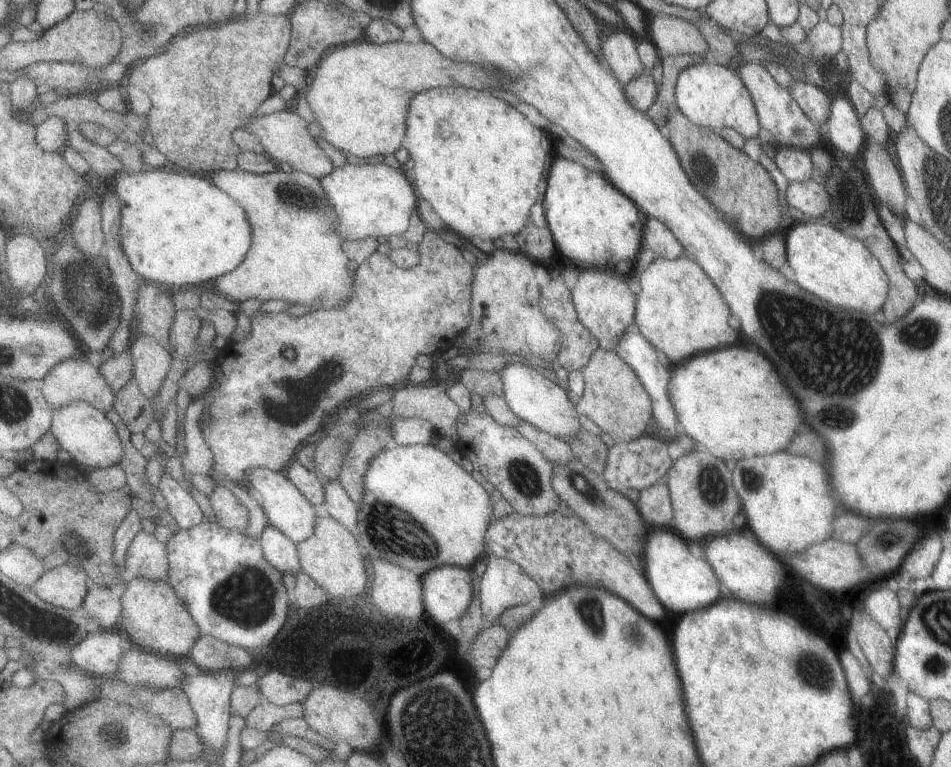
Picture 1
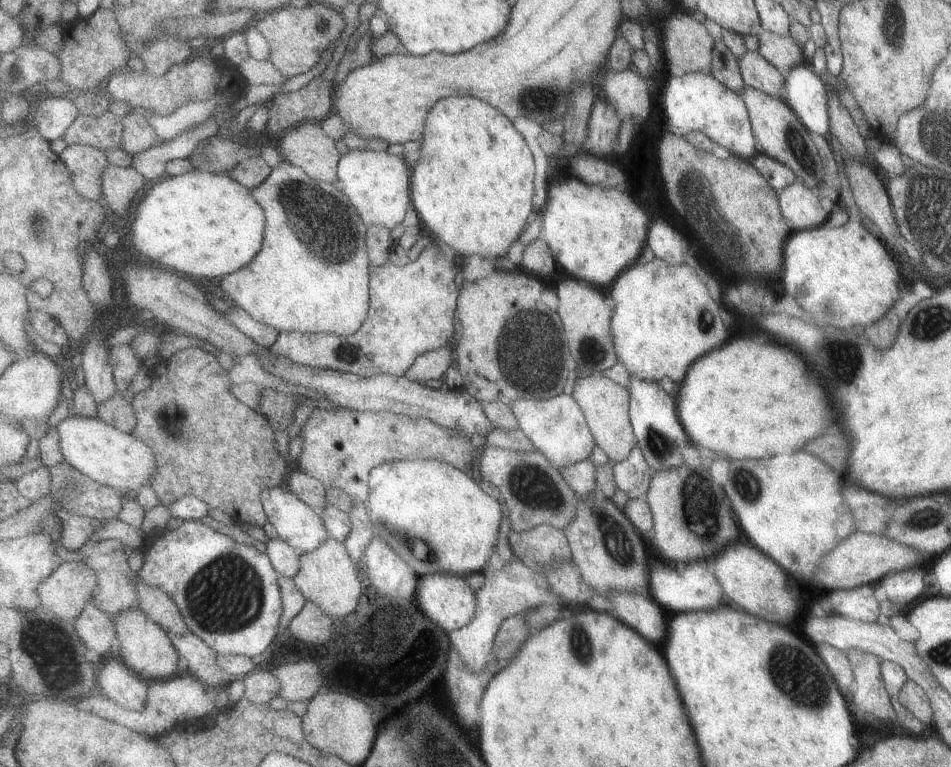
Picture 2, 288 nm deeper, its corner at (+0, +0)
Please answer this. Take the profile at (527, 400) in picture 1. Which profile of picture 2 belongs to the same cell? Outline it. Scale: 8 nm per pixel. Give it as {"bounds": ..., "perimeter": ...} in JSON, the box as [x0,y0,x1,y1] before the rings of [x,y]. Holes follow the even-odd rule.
{"bounds":[513,394,597,470],"perimeter":[[[563,394],[553,400],[517,400],[513,408],[521,422],[521,430],[533,440],[539,452],[543,452],[559,470],[571,468],[591,458],[597,440],[593,436],[587,414],[583,412],[583,406],[573,394],[571,396]]]}

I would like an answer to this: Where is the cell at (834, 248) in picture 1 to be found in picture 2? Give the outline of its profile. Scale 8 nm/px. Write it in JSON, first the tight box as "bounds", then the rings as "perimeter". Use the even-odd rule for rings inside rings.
{"bounds":[779,136,901,332],"perimeter":[[[825,136],[829,146],[833,148],[833,154],[839,154],[837,158],[837,176],[841,180],[841,206],[847,210],[849,224],[843,224],[839,228],[827,228],[821,224],[819,228],[809,228],[809,230],[799,230],[791,232],[785,246],[783,246],[783,270],[779,282],[783,284],[783,294],[789,294],[795,298],[795,302],[803,308],[805,314],[809,314],[819,328],[837,328],[841,332],[851,330],[851,328],[867,328],[875,322],[879,322],[899,300],[899,288],[901,288],[901,278],[897,272],[895,260],[891,260],[891,250],[885,246],[885,240],[875,236],[875,230],[867,228],[867,222],[863,222],[861,212],[857,212],[857,204],[853,200],[847,176],[843,172],[843,150],[841,144],[837,142],[835,136]]]}

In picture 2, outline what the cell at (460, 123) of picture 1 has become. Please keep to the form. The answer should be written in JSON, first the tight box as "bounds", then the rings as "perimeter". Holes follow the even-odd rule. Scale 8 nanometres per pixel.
{"bounds":[413,96,535,260],"perimeter":[[[471,96],[439,100],[429,114],[427,136],[421,144],[417,168],[413,170],[413,206],[435,238],[443,240],[465,258],[483,256],[487,260],[497,260],[507,256],[509,246],[525,232],[529,214],[533,212],[533,198],[535,156],[523,134],[513,126],[511,118],[491,104]]]}

